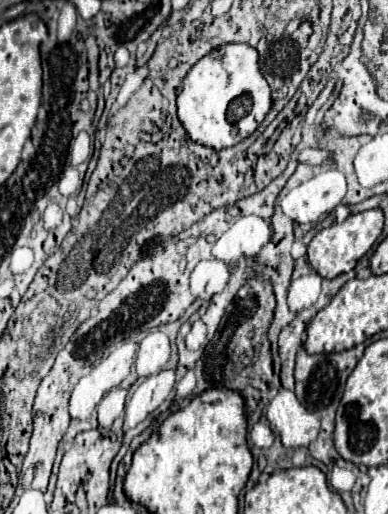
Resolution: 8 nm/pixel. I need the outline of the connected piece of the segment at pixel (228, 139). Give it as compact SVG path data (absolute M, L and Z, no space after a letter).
M230 43L210 51L188 71L178 95L178 119L194 143L220 151L250 137L270 105L270 87L260 73L258 53L246 43Z

